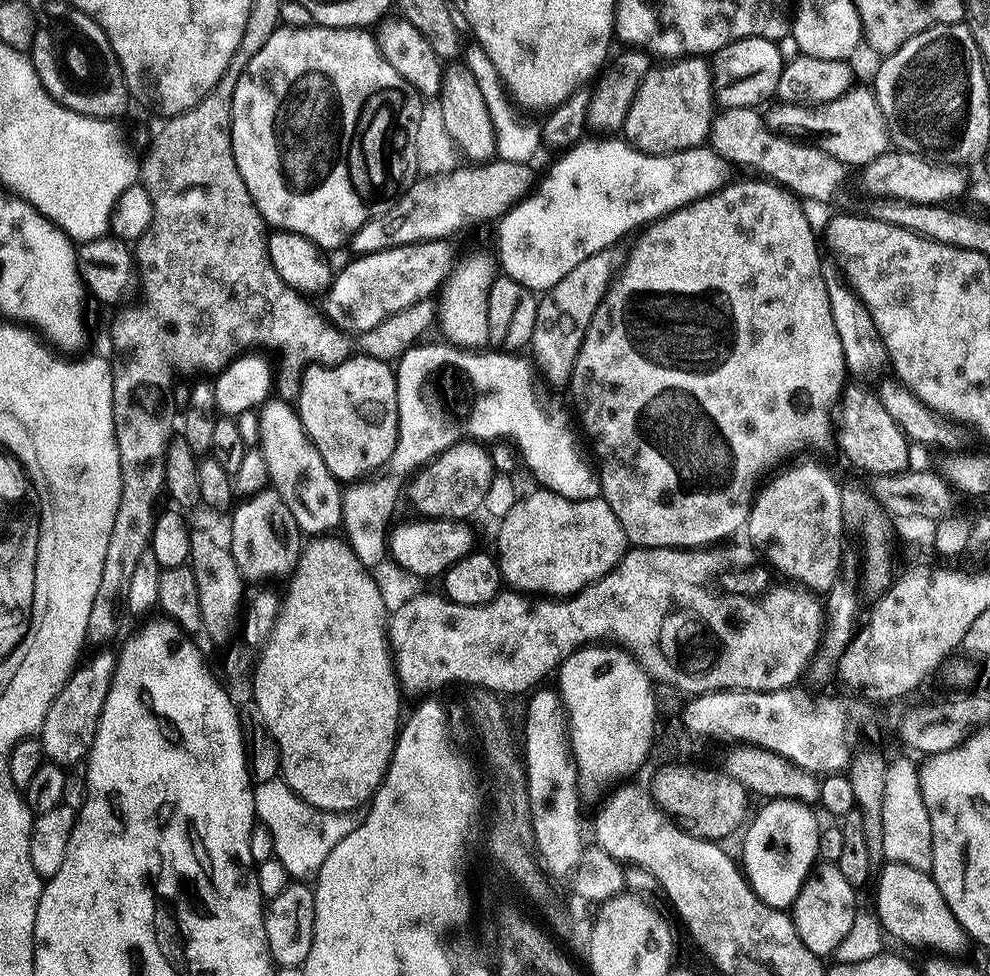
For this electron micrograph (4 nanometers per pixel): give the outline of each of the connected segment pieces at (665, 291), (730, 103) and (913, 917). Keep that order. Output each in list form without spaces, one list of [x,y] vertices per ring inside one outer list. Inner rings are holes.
[[[756,179],[742,184],[729,182],[711,196],[703,196],[669,216],[653,220],[635,237],[632,253],[629,256],[627,253],[604,300],[592,315],[572,367],[572,400],[580,411],[580,424],[592,439],[592,448],[600,459],[598,475],[602,499],[614,510],[625,541],[637,548],[699,549],[705,543],[703,540],[724,540],[734,535],[748,523],[760,476],[767,477],[781,467],[783,460],[807,448],[824,448],[834,440],[832,407],[841,403],[846,369],[842,342],[838,342],[838,330],[834,330],[834,314],[830,314],[830,298],[824,281],[826,272],[820,269],[818,232],[812,229],[804,213],[805,205],[793,193],[775,182]]]
[[[742,38],[711,57],[712,95],[721,109],[756,108],[763,100],[771,101],[776,96],[778,78],[786,63],[780,53],[781,45],[766,38]]]
[[[885,863],[879,869],[875,884],[876,916],[890,935],[897,936],[902,943],[913,944],[916,948],[933,948],[933,953],[943,954],[948,958],[959,957],[959,952],[967,950],[970,937],[958,918],[954,918],[950,906],[946,906],[946,898],[942,898],[929,873],[914,870],[914,866]]]

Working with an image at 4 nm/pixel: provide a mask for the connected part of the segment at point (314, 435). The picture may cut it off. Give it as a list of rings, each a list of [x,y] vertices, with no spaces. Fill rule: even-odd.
[[[353,354],[341,364],[309,364],[300,380],[298,411],[306,434],[337,481],[352,482],[375,473],[383,469],[391,458],[400,427],[393,365],[363,354]]]

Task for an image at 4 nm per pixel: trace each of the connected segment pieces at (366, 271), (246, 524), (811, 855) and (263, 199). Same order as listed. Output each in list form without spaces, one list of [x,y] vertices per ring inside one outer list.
[[[445,239],[427,240],[355,257],[354,261],[346,265],[341,272],[339,269],[335,275],[324,298],[326,299],[325,315],[343,331],[358,330],[357,333],[363,334],[373,329],[378,322],[384,321],[387,316],[397,313],[398,310],[405,309],[416,301],[429,299],[447,279],[446,245],[448,244]]]
[[[263,490],[255,496],[241,499],[235,505],[231,516],[232,557],[245,581],[280,579],[283,581],[291,577],[300,560],[302,533],[296,525],[294,514],[288,508],[288,502],[275,490]]]
[[[772,798],[760,809],[755,809],[750,823],[747,825],[744,836],[744,860],[742,859],[742,871],[749,884],[752,885],[754,894],[762,902],[766,902],[771,908],[781,910],[791,909],[792,904],[798,898],[800,887],[817,863],[820,854],[820,834],[822,824],[816,821],[816,816],[811,812],[809,805],[803,800],[795,798]]]
[[[281,26],[260,44],[257,52],[251,53],[250,66],[246,66],[234,89],[232,149],[238,174],[242,174],[242,182],[246,182],[246,190],[250,190],[250,198],[265,225],[272,230],[302,234],[307,240],[313,240],[317,248],[329,250],[343,244],[345,247],[368,221],[360,200],[352,196],[348,176],[344,173],[344,152],[348,152],[360,100],[364,100],[372,88],[398,83],[400,75],[380,55],[371,31],[307,27]]]

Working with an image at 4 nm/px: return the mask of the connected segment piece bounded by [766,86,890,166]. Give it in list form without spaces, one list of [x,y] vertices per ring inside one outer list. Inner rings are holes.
[[[853,87],[845,96],[831,100],[828,104],[809,106],[776,102],[772,106],[773,108],[766,112],[766,125],[769,131],[789,138],[816,136],[815,143],[819,147],[825,150],[840,148],[839,155],[848,156],[849,165],[850,163],[857,166],[869,164],[889,151],[888,127],[884,125],[884,115],[876,101],[875,91],[871,87]]]

